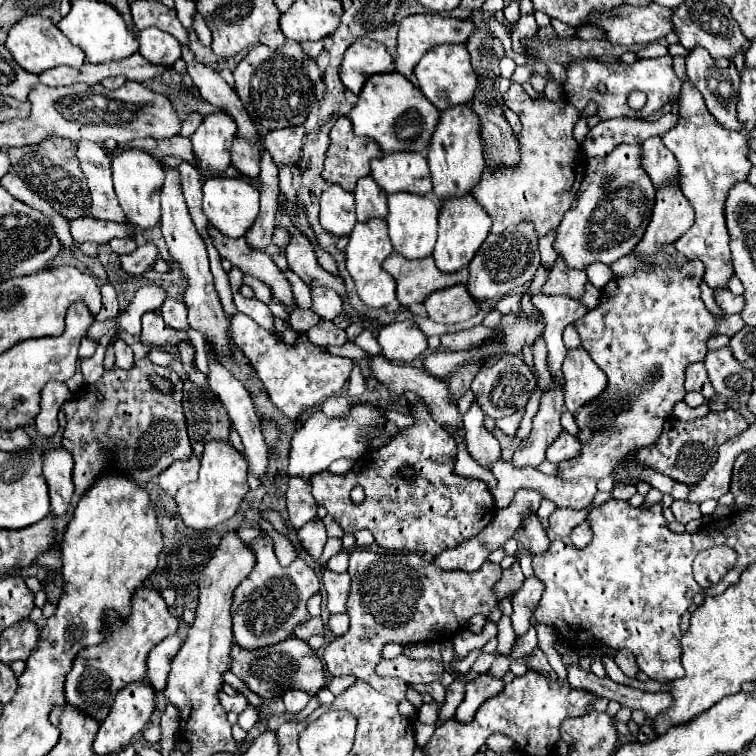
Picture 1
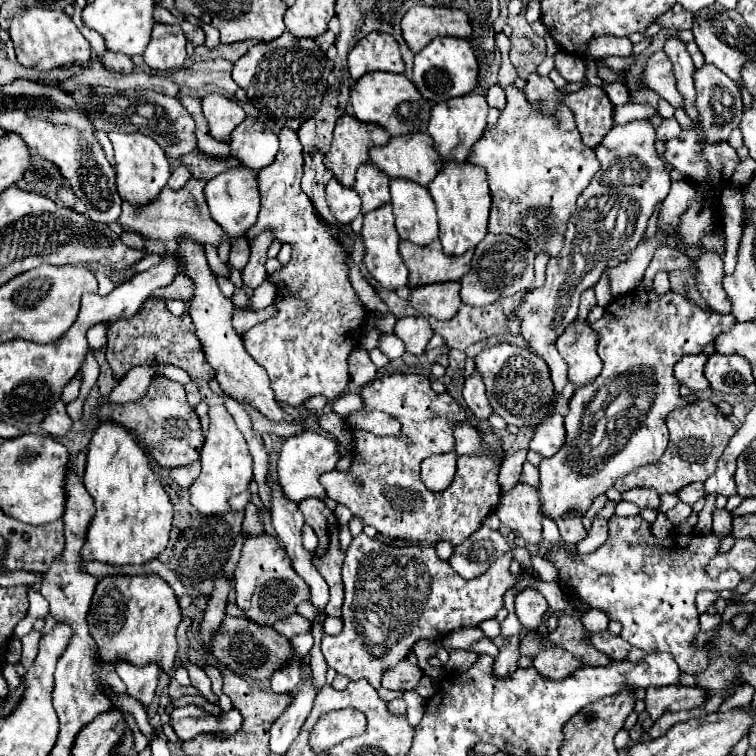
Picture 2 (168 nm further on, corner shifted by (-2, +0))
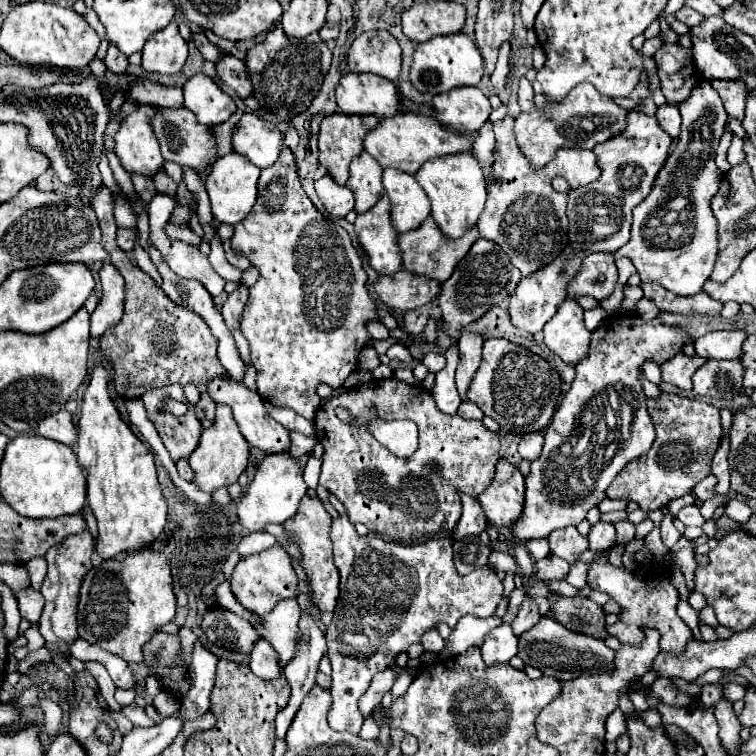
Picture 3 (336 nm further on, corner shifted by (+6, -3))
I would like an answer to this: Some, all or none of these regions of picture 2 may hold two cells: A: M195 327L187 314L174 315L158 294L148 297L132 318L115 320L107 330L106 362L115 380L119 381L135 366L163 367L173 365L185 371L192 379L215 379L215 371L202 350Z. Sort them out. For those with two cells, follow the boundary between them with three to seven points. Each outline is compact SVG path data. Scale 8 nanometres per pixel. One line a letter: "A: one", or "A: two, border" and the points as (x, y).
A: one

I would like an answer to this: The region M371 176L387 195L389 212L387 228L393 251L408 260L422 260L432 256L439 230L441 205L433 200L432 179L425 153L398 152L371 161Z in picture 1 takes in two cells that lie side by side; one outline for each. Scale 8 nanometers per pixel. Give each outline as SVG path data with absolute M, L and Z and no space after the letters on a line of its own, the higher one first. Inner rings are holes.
M398 152L371 161L371 176L386 195L408 192L414 195L431 195L433 185L425 153Z
M408 192L387 195L387 204L389 212L385 220L393 251L400 253L408 260L422 260L431 257L438 239L438 215L440 215L441 205L435 202L431 195L421 196Z

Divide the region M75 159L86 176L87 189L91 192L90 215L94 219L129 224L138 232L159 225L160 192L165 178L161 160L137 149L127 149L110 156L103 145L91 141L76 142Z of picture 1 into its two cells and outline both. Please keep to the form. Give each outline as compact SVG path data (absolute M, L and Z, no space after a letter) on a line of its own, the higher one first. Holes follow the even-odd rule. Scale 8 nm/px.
M77 141L75 159L86 176L91 192L90 215L94 219L128 224L128 219L118 203L113 187L111 157L103 145L91 141Z
M127 149L110 157L114 191L118 203L128 219L128 224L135 227L138 232L159 225L161 218L160 192L165 178L163 162L151 156L150 153L137 149Z

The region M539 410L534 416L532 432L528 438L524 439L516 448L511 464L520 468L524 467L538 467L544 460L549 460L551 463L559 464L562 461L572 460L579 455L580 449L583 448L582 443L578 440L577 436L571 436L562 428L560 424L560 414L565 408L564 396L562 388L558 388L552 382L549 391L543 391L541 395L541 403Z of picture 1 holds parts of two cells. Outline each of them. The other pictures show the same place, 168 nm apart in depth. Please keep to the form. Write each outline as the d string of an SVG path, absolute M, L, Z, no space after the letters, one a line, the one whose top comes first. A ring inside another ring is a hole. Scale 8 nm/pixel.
M552 382L551 389L549 391L543 391L541 395L541 403L539 404L539 410L534 416L532 432L528 438L524 439L516 448L514 452L511 464L520 468L524 467L538 467L546 459L546 449L550 447L558 438L559 433L565 432L560 424L560 414L562 414L565 408L564 396L562 388L558 388L554 382Z
M565 431L559 433L556 441L546 449L546 459L554 464L572 460L579 455L581 448L583 445L577 436L571 436Z

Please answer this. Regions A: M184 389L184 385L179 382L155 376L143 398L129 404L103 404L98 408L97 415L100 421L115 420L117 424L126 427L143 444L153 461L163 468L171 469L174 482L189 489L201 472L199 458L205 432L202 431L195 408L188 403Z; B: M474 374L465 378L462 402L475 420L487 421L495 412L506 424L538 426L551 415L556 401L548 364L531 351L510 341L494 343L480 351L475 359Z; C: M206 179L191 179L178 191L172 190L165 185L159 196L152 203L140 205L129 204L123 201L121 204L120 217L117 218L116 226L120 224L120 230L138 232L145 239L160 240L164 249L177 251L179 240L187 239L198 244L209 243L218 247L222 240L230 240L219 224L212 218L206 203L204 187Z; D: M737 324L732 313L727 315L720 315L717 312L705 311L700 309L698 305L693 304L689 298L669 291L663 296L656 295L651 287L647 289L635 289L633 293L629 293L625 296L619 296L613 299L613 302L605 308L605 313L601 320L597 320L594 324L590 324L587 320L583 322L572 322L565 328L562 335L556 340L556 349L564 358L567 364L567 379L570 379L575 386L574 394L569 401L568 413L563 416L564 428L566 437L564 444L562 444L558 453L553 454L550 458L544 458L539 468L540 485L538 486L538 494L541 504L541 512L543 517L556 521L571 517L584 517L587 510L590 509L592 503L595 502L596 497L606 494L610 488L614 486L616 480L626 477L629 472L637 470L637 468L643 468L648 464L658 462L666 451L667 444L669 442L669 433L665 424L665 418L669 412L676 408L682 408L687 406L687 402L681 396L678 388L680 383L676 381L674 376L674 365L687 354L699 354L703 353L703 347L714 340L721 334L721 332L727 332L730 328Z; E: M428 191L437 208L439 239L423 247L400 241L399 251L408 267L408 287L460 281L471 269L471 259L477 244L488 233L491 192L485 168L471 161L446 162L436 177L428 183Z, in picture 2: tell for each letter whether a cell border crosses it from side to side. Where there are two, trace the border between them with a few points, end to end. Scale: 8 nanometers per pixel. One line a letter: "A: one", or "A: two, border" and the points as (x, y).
A: two, border (198, 460), (196, 459), (171, 469)
B: two, border (476, 369), (483, 381), (485, 395), (493, 411)
C: one
D: two, border (591, 325), (598, 339), (596, 352), (602, 367), (590, 382), (575, 387)
E: two, border (439, 239), (443, 251), (449, 255), (461, 255), (468, 249), (473, 249)

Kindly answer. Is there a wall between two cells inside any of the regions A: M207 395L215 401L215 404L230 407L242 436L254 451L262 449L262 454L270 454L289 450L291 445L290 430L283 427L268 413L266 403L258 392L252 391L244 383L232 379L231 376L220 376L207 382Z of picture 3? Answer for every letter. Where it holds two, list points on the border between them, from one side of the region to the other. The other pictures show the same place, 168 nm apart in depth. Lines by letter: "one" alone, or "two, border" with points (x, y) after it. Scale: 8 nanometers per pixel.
A: one

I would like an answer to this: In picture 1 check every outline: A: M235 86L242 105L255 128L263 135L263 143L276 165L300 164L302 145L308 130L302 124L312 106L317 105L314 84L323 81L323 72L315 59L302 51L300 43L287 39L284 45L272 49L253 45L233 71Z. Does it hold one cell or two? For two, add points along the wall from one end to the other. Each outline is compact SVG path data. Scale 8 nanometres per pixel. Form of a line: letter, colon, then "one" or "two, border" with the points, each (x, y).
A: two, border (301, 125), (296, 124), (271, 129), (263, 135)

